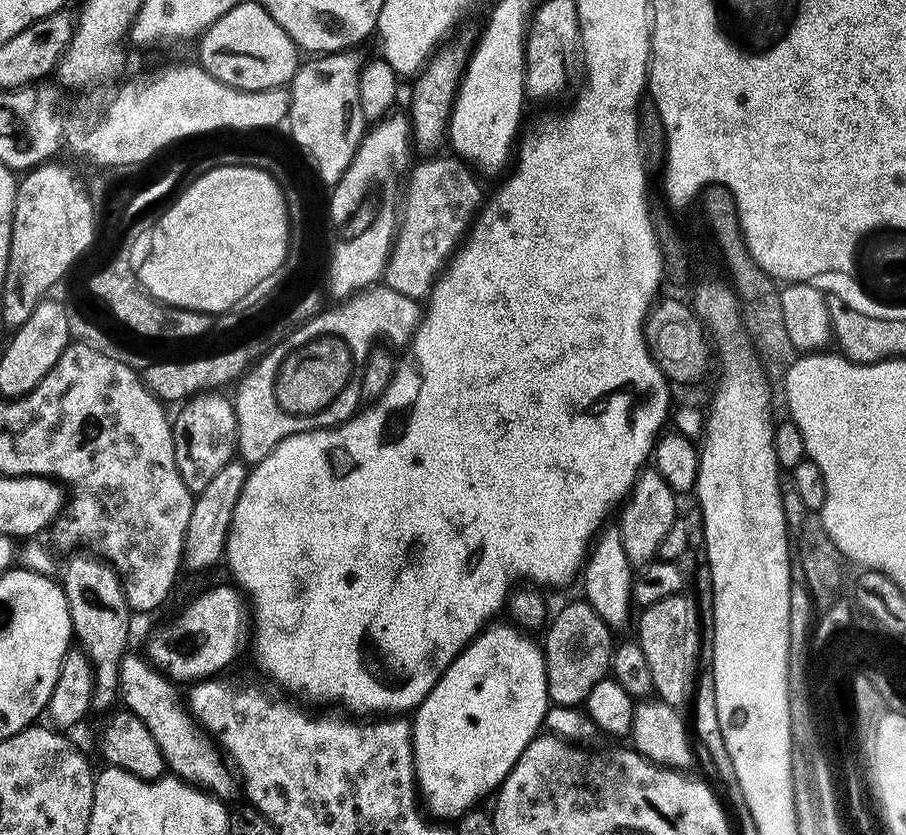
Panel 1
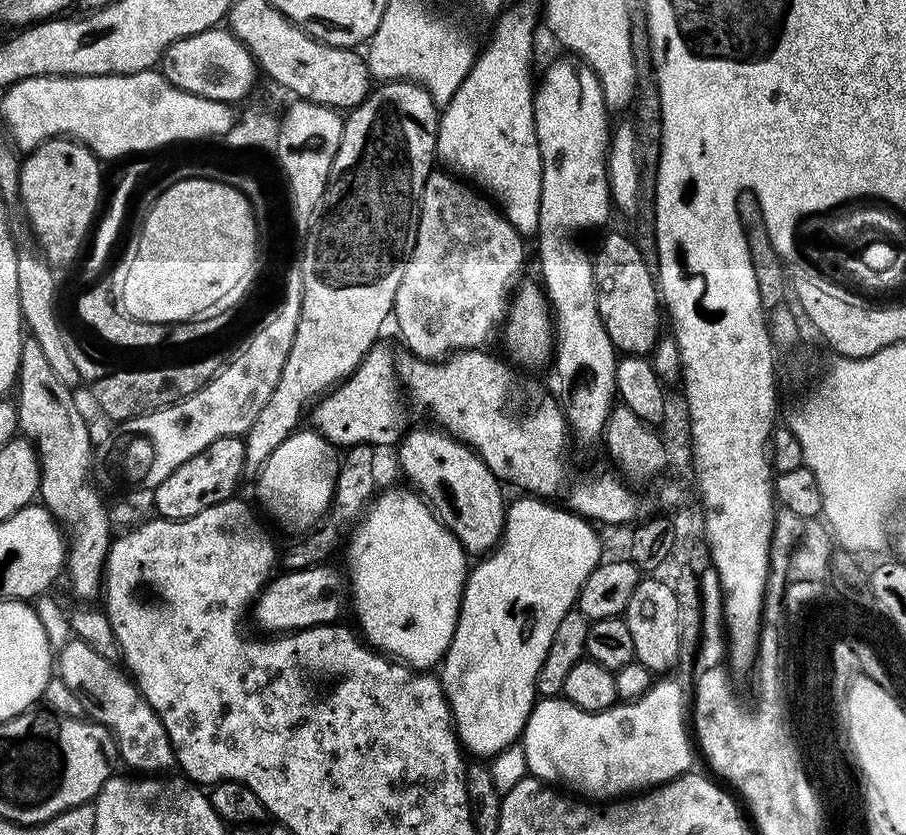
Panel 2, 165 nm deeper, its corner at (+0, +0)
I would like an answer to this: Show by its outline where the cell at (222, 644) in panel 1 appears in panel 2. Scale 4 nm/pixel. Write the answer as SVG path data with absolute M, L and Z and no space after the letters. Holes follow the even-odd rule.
M315 566L299 569L296 572L281 571L279 574L273 575L250 609L251 619L256 619L257 626L264 631L261 633L287 634L298 632L302 628L318 628L321 624L336 624L339 616L343 614L344 608L346 612L346 580L338 569L328 567Z

